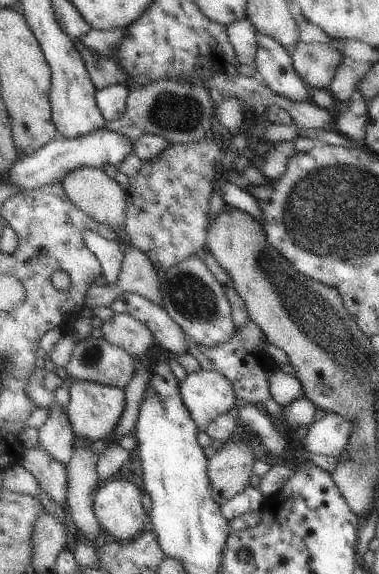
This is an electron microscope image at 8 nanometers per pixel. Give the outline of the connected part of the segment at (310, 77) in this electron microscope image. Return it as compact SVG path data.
M336 40L327 43L301 41L293 58L299 74L311 89L327 89L343 60L343 54L337 48Z

